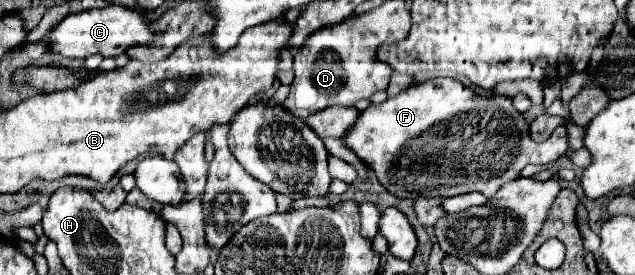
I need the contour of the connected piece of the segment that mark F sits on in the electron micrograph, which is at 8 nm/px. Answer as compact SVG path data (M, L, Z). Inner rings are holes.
M434 79L422 85L412 85L384 103L370 105L360 113L360 119L352 125L352 131L344 137L344 145L356 153L356 157L366 163L378 177L378 181L400 199L416 197L454 197L470 191L480 191L492 197L504 183L518 179L520 171L528 165L546 165L558 161L568 147L564 127L556 127L550 139L536 143L528 135L528 123L514 109L508 97L498 95L478 95L454 79ZM414 163L424 163L420 169L412 169ZM436 171L436 177L430 175Z

